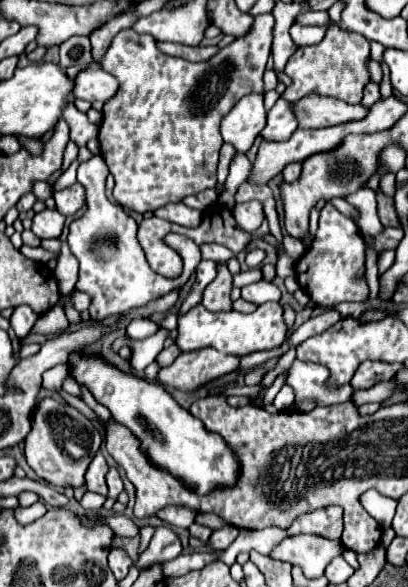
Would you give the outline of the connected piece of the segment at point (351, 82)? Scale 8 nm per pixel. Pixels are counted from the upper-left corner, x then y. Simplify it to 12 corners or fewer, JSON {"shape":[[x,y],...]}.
{"shape":[[327,26],[301,46],[281,98],[307,92],[359,104],[369,82],[369,40]]}

